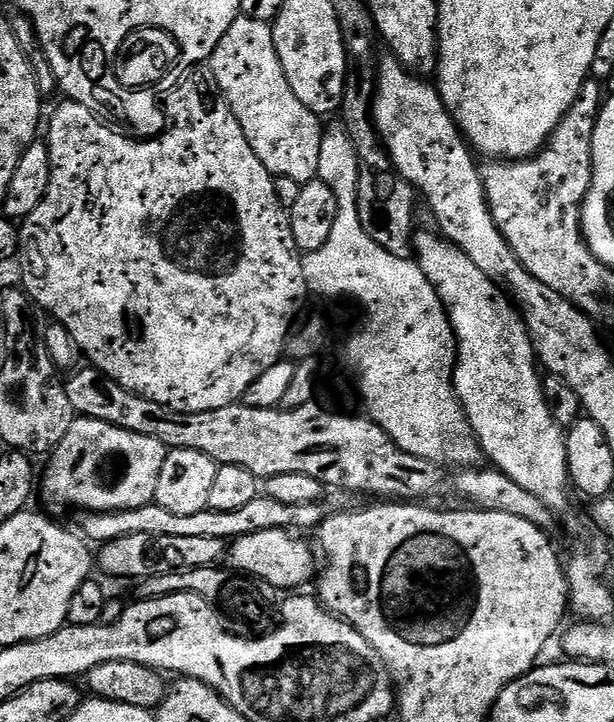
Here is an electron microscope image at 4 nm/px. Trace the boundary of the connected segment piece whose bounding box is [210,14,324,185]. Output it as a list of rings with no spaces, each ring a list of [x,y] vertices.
[[[243,14],[222,34],[222,42],[214,50],[210,61],[210,71],[214,74],[216,84],[222,90],[230,110],[234,114],[236,124],[242,126],[242,134],[246,134],[246,142],[258,154],[262,166],[274,178],[294,178],[294,182],[308,184],[317,179],[318,150],[322,150],[322,120],[317,113],[310,111],[302,102],[298,102],[298,94],[290,90],[290,82],[286,82],[286,74],[282,70],[282,62],[278,62],[278,50],[274,50],[274,34],[269,21],[250,18]]]

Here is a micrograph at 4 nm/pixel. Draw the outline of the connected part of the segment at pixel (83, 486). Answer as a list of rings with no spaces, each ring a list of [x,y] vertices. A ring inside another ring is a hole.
[[[76,418],[70,430],[67,431],[66,436],[58,442],[56,448],[50,452],[47,457],[48,469],[43,469],[42,484],[44,480],[44,496],[48,500],[53,500],[56,504],[61,504],[64,508],[84,508],[85,513],[89,512],[121,512],[122,510],[130,510],[131,508],[141,508],[147,504],[153,503],[156,498],[156,491],[158,490],[158,474],[162,474],[162,462],[166,462],[169,449],[164,447],[162,442],[158,442],[154,438],[146,438],[146,434],[134,434],[130,430],[122,430],[113,424],[107,424],[101,420],[90,420],[87,418]]]

